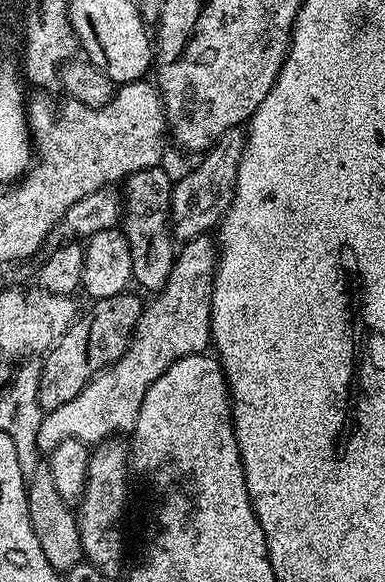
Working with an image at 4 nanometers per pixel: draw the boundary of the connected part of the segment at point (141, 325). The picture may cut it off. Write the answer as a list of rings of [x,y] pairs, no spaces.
[[[211,236],[195,237],[193,241],[185,241],[179,246],[176,262],[166,281],[166,287],[155,294],[144,307],[144,313],[138,319],[136,330],[132,332],[132,342],[128,350],[110,366],[110,371],[101,371],[88,382],[70,403],[62,403],[62,407],[47,410],[41,419],[38,429],[37,447],[40,451],[51,451],[66,439],[73,437],[92,447],[97,443],[127,434],[136,426],[138,411],[142,407],[142,399],[146,399],[146,391],[150,391],[150,383],[166,371],[178,359],[186,355],[200,355],[209,348],[212,339],[212,288],[216,278],[218,249]]]

